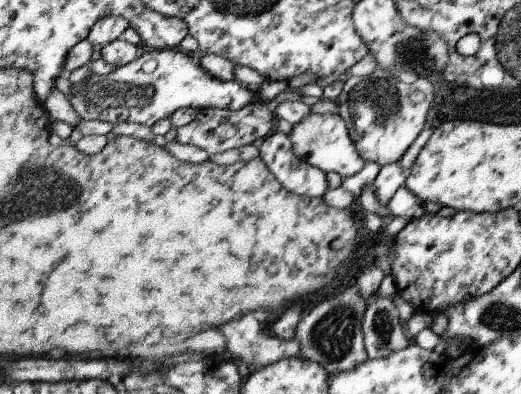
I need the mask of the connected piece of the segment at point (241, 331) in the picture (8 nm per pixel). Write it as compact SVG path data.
M252 313L240 315L240 319L230 319L218 327L226 339L226 351L232 353L232 359L246 363L252 371L262 369L280 359L290 359L300 355L300 341L296 337L282 341L260 331L258 321Z

